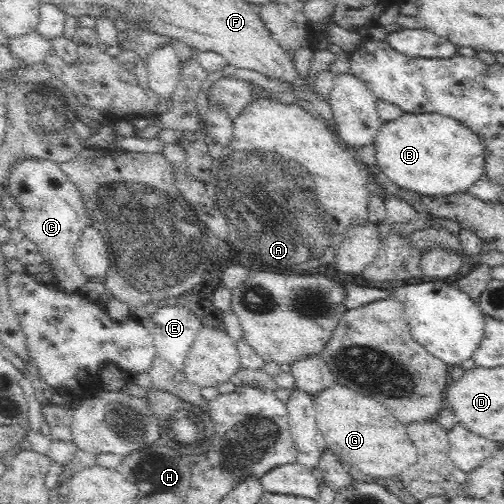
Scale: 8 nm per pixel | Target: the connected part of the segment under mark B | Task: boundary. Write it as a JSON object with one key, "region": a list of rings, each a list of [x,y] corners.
{"region":[[[438,113],[408,114],[380,126],[374,136],[377,168],[391,183],[417,195],[435,197],[466,193],[484,172],[482,139],[460,121]]]}

